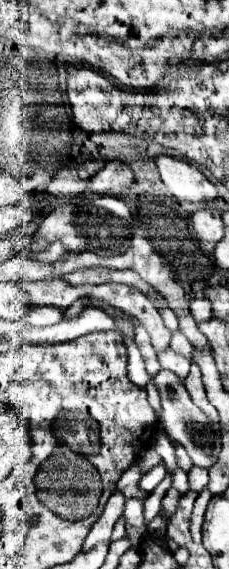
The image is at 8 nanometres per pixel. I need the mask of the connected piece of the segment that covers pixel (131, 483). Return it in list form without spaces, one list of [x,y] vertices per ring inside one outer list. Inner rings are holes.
[[[133,462],[133,464],[127,468],[127,472],[121,474],[121,478],[119,478],[119,482],[117,482],[117,488],[119,488],[127,498],[131,498],[131,496],[133,496],[133,498],[145,498],[147,492],[139,490],[139,486],[137,486],[137,482],[139,482],[141,476],[143,476],[143,472],[141,472],[139,462]]]

